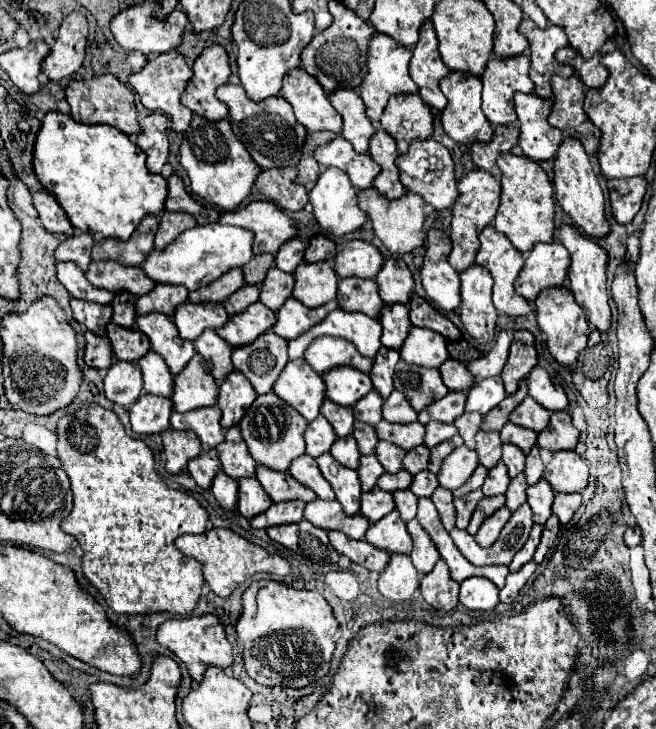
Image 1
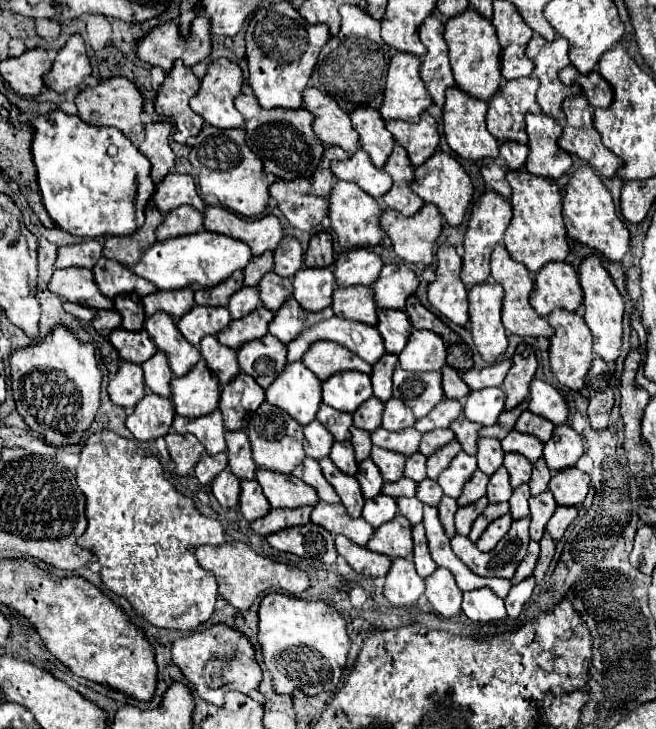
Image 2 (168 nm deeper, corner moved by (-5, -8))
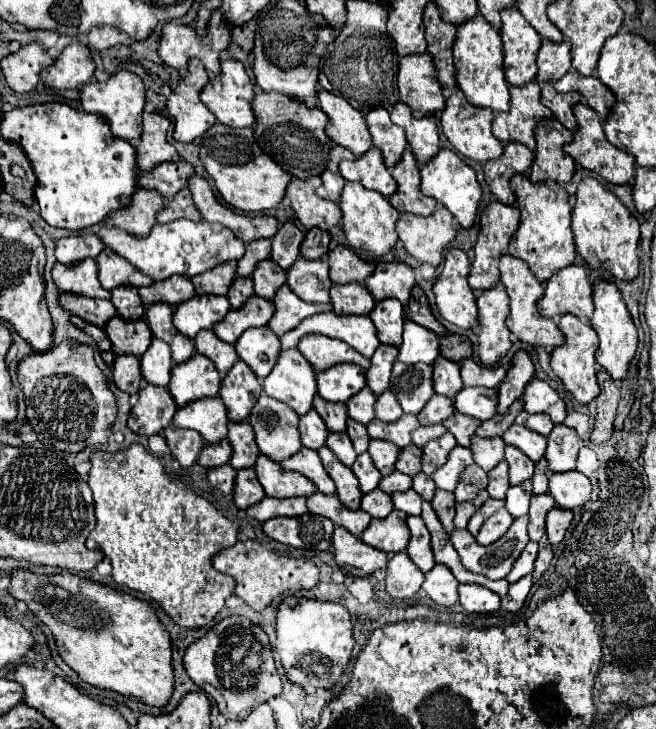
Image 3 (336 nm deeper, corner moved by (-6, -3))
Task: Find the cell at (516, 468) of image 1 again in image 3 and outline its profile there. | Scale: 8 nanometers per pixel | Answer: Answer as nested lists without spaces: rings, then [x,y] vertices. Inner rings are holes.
[[[506,447],[506,461],[510,465],[510,483],[512,485],[532,479],[534,463],[518,447]]]

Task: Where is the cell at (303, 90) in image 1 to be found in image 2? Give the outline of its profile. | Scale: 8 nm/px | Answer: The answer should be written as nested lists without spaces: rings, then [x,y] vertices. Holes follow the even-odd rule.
[[[309,86],[303,90],[303,108],[313,114],[313,132],[323,144],[341,146],[349,154],[359,148],[359,136],[351,126],[349,114],[331,96]]]

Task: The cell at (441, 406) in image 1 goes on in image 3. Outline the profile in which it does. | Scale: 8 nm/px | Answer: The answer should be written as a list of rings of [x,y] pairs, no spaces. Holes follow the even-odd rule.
[[[432,395],[432,399],[418,413],[420,425],[436,425],[454,413],[454,403],[444,395]]]

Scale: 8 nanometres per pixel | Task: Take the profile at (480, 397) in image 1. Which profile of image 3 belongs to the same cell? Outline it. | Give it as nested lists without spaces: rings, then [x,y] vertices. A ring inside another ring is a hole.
[[[466,387],[460,389],[454,397],[456,411],[480,421],[494,417],[496,403],[498,403],[496,389],[486,389],[486,387]]]

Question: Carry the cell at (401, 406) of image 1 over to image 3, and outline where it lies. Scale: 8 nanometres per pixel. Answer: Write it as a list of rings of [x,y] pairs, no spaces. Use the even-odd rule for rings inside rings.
[[[384,391],[378,399],[376,399],[376,417],[382,421],[396,421],[404,415],[398,399],[394,397],[392,391]]]

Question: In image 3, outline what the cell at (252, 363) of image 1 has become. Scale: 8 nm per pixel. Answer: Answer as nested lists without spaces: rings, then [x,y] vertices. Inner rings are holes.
[[[270,327],[250,329],[236,341],[236,353],[262,381],[272,371],[280,355],[280,341]]]

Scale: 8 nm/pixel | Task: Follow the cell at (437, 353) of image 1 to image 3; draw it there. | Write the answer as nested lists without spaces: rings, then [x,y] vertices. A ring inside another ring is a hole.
[[[406,319],[404,323],[404,343],[400,345],[398,361],[402,363],[432,363],[440,355],[440,343],[438,335],[420,327],[418,323],[412,323]]]

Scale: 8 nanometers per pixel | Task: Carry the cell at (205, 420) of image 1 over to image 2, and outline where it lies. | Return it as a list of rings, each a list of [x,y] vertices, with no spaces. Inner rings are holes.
[[[211,412],[211,416],[201,416],[199,420],[175,416],[173,430],[179,434],[195,434],[197,440],[205,446],[207,454],[225,452],[225,426],[221,412]]]

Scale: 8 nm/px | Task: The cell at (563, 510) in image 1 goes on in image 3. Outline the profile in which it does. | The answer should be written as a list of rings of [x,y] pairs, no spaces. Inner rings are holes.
[[[554,507],[552,511],[548,511],[546,517],[546,533],[548,533],[548,541],[552,547],[558,547],[558,543],[564,539],[566,529],[572,523],[572,511],[564,511],[560,507]]]

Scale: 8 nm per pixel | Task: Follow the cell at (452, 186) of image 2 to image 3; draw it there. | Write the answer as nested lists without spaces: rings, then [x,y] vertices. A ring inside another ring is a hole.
[[[440,149],[440,153],[422,167],[422,193],[442,203],[458,219],[462,227],[474,225],[478,203],[482,199],[482,187],[476,179],[474,169],[468,167],[454,151]]]

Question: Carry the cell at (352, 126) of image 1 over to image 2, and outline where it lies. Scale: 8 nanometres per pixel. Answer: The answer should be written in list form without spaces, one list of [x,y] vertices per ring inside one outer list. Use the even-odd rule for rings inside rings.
[[[353,108],[349,112],[353,128],[359,134],[359,146],[371,156],[371,162],[379,168],[385,166],[395,140],[385,128],[385,122],[381,120],[379,112],[373,108]]]

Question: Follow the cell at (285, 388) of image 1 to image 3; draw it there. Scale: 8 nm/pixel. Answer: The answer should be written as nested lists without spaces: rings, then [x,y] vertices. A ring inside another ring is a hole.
[[[298,349],[282,351],[272,373],[264,379],[264,393],[290,405],[298,415],[312,409],[316,395],[316,373]]]

